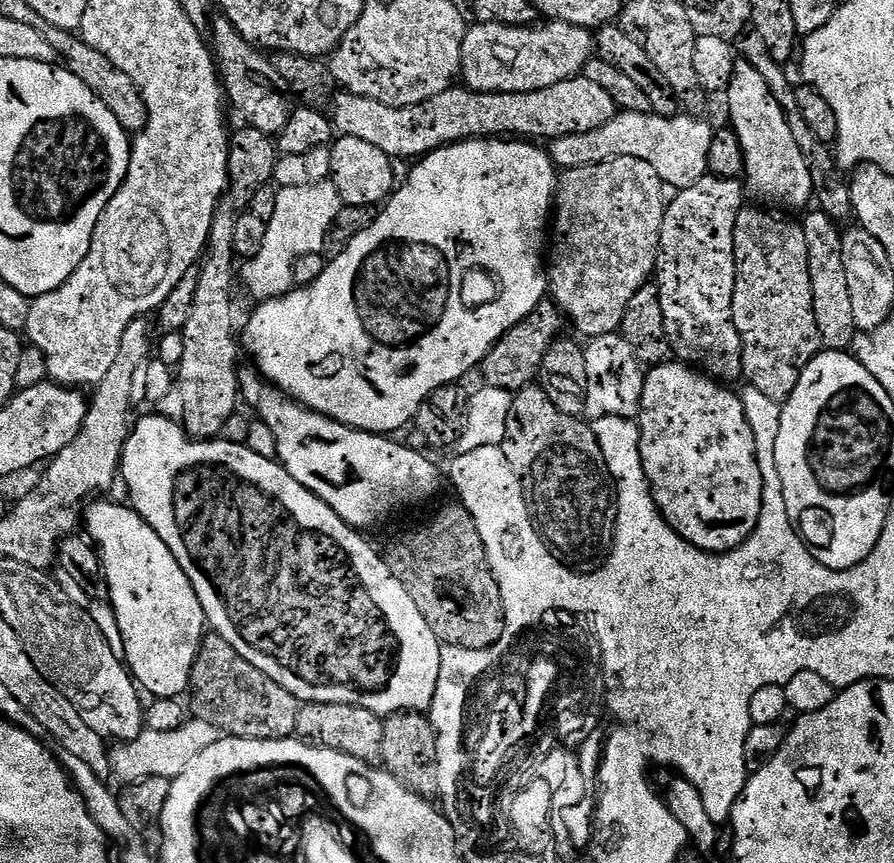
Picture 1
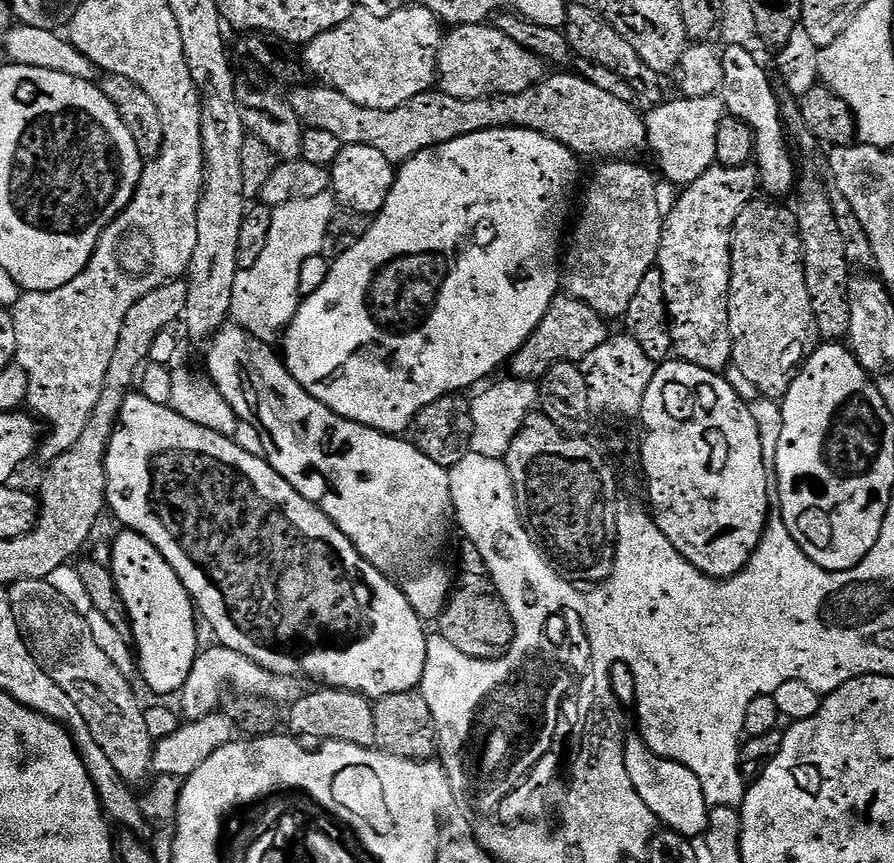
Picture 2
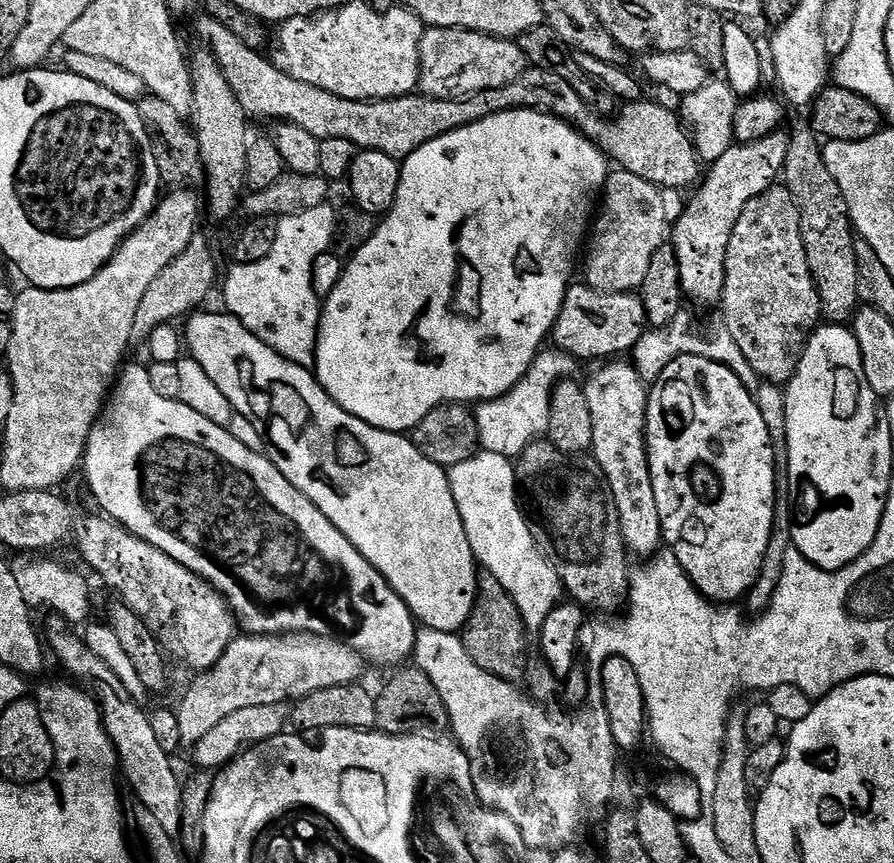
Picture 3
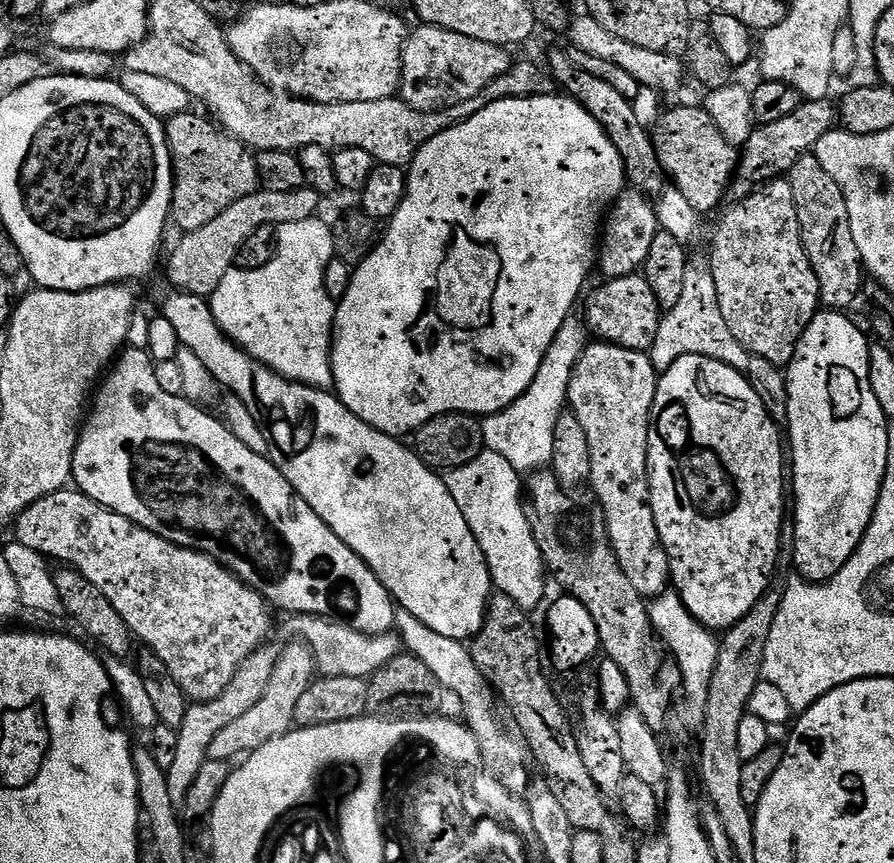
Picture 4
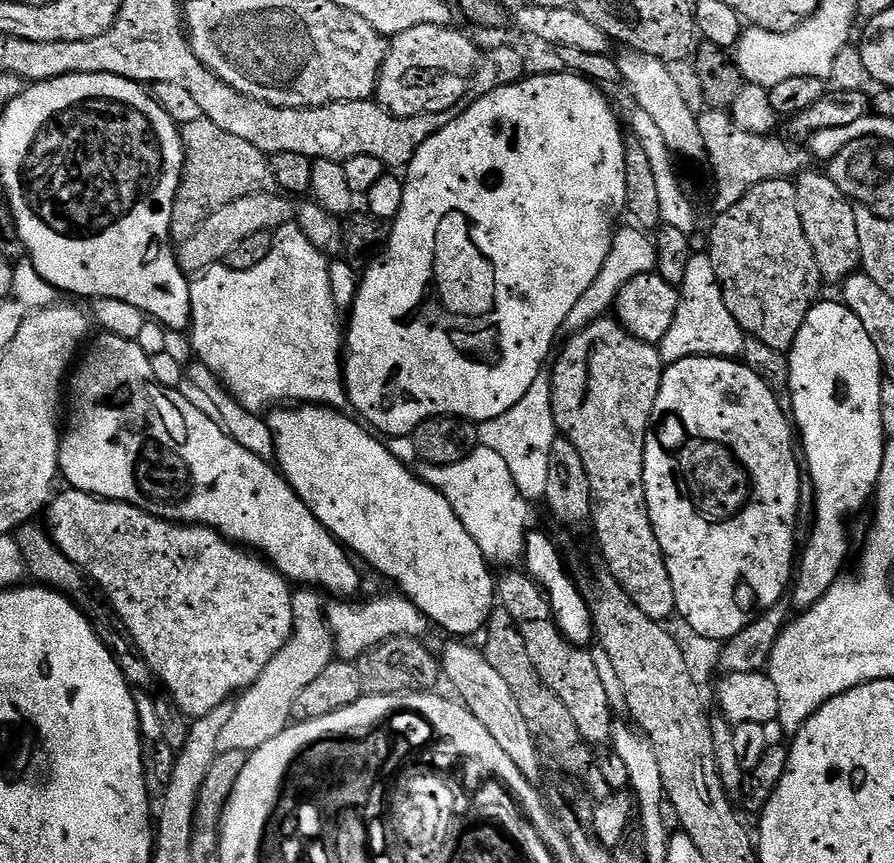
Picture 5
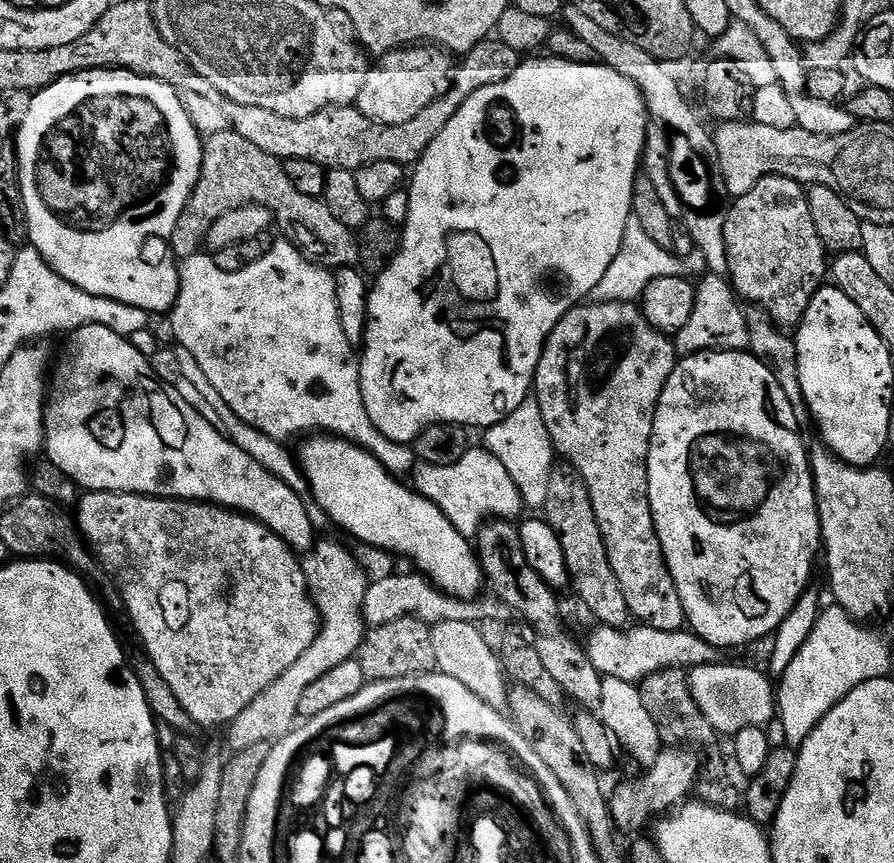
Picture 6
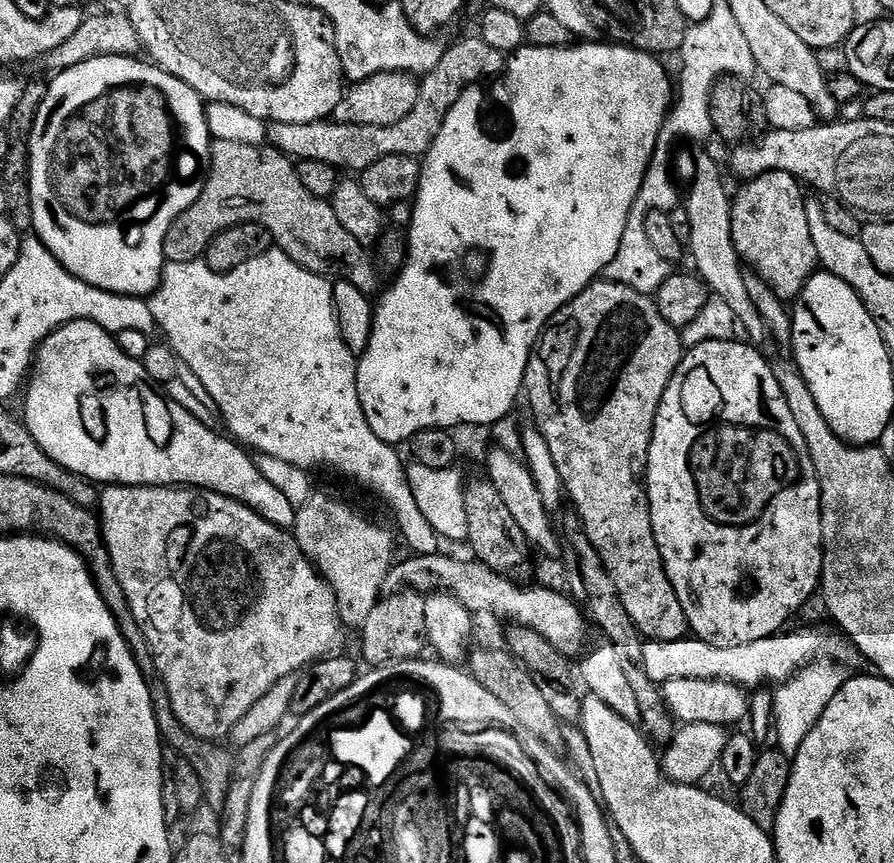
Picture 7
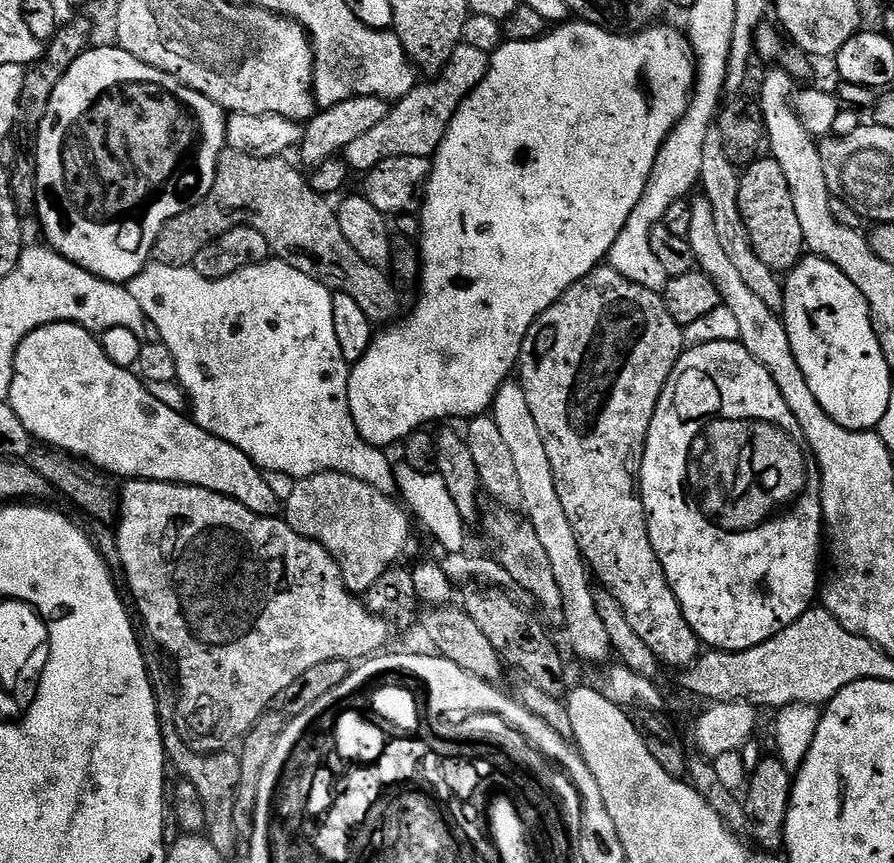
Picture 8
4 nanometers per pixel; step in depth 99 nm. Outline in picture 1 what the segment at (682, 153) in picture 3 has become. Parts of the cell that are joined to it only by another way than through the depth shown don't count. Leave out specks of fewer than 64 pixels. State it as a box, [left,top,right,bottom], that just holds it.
[330,74,618,161]

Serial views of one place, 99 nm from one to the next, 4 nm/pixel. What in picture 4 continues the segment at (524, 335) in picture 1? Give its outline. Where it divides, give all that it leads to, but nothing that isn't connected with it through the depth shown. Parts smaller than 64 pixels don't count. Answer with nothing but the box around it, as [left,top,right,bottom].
[582,274,662,352]

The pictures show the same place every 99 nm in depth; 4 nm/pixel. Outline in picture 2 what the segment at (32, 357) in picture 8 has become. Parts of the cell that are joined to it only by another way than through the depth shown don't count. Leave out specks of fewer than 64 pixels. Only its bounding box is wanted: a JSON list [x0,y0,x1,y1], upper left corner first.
[106,394,428,702]

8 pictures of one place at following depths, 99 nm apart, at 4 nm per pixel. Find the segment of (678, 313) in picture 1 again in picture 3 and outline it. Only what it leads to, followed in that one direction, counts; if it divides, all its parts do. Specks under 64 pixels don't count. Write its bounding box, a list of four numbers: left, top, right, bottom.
[670,130,788,305]

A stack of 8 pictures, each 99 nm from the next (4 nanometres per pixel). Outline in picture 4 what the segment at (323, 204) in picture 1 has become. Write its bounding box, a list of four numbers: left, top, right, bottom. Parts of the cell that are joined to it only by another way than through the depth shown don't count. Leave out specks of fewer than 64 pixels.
[210,219,337,390]

